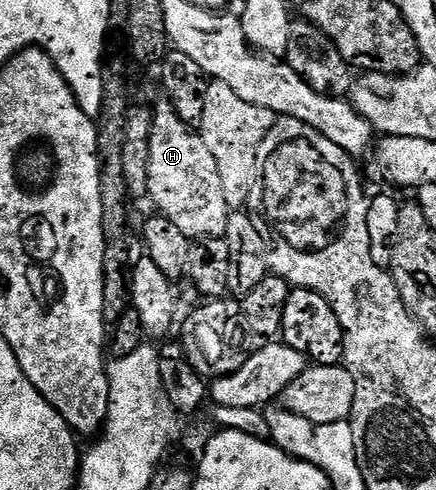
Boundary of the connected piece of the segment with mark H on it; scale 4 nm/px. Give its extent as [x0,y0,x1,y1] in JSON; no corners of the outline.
[147,101,230,241]

